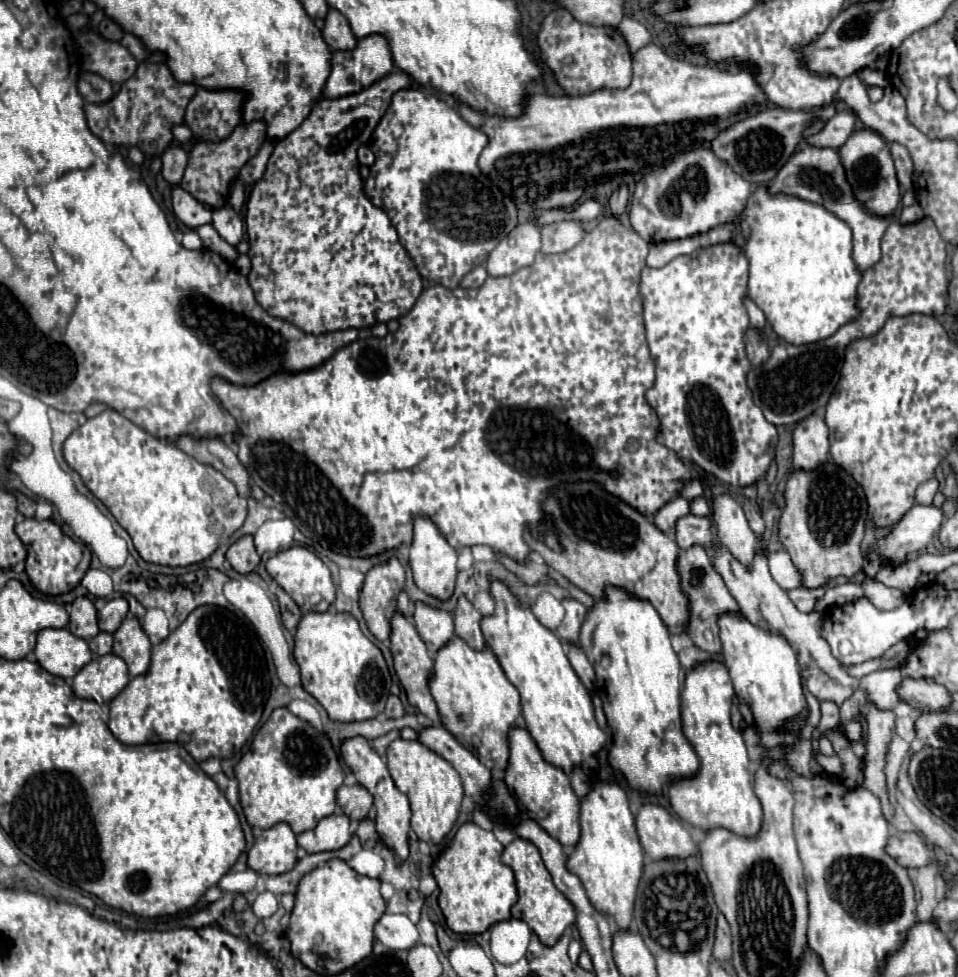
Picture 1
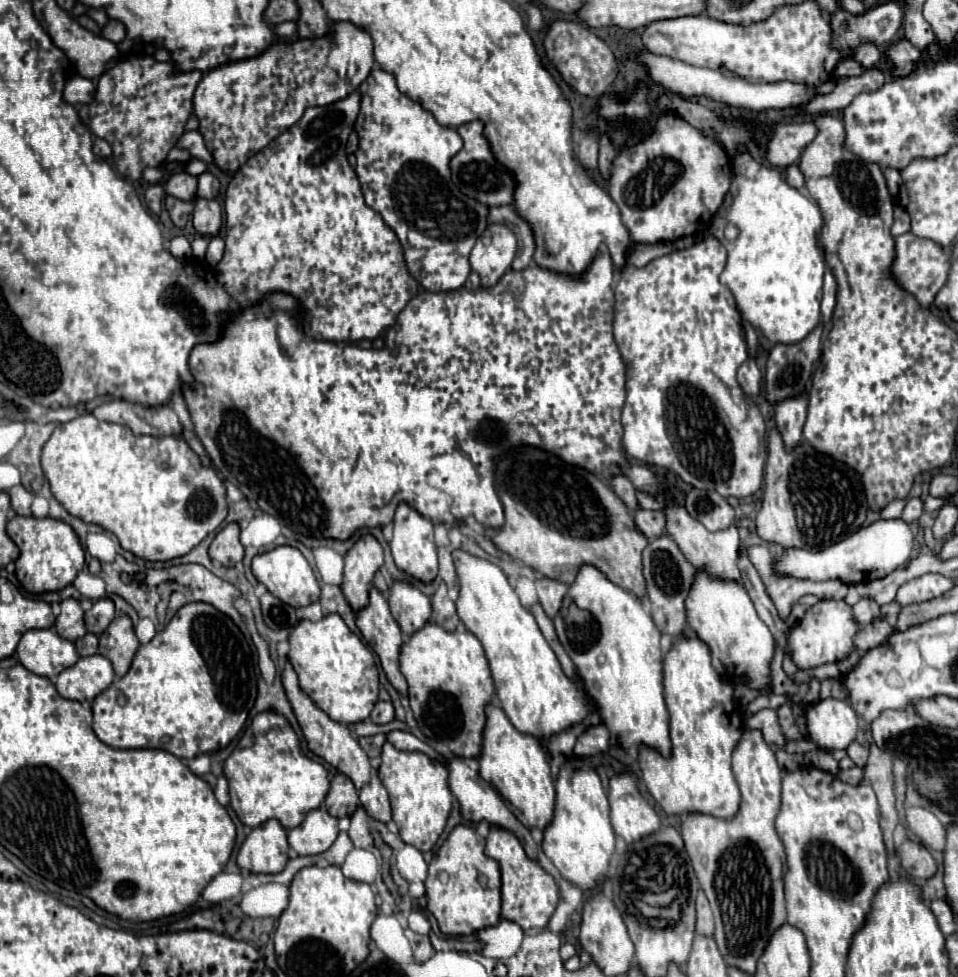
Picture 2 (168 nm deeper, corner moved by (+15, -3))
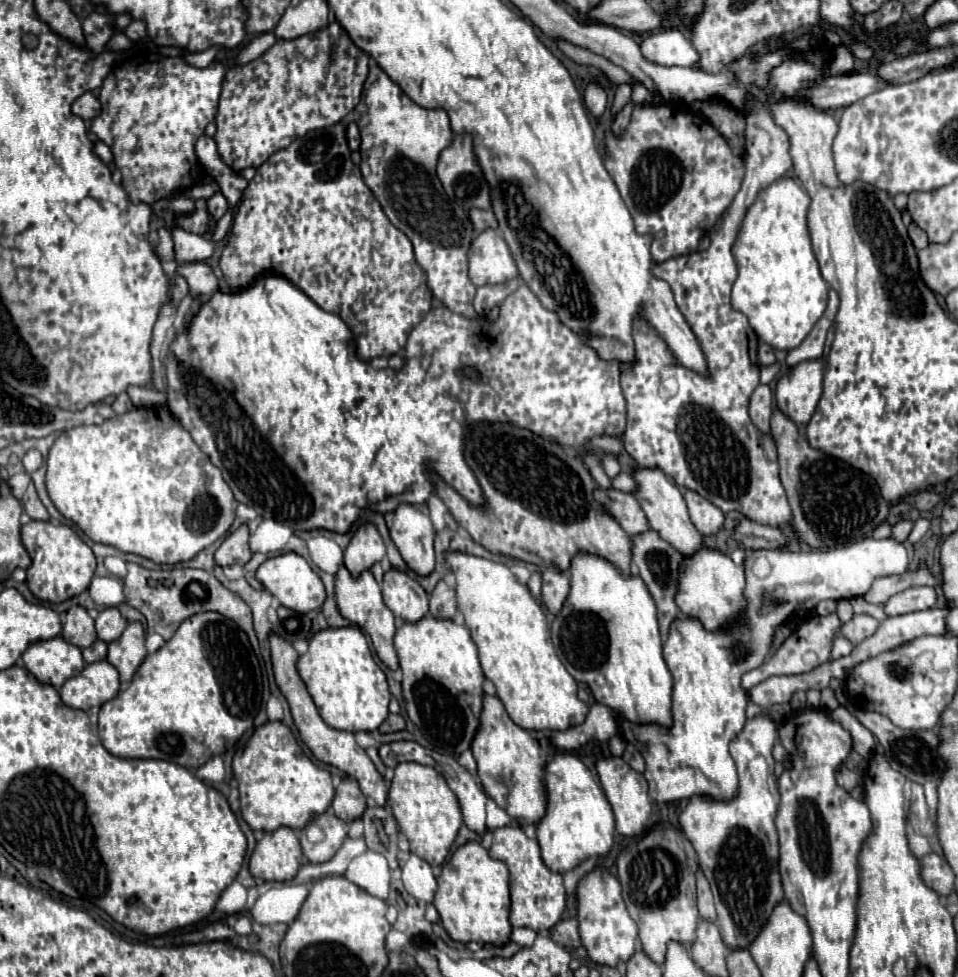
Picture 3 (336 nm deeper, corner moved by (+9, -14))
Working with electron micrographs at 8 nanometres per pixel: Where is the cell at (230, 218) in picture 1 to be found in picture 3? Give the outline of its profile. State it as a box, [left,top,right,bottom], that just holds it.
[207,193,229,221]

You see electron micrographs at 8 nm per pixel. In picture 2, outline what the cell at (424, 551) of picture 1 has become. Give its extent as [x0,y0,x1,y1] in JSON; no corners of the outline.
[389,502,437,582]

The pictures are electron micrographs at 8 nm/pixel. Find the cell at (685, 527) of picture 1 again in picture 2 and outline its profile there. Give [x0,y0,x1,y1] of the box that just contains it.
[633,508,665,540]

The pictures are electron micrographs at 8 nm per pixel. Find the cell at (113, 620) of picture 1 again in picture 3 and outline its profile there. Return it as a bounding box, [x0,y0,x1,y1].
[95,607,127,643]

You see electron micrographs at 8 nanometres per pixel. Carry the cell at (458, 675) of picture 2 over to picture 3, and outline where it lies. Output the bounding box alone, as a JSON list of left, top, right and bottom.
[395,615,485,757]

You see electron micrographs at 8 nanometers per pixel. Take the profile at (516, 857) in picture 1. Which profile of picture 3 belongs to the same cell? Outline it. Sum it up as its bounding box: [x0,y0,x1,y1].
[489,827,565,931]

